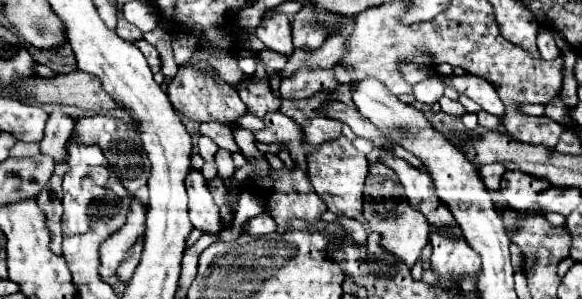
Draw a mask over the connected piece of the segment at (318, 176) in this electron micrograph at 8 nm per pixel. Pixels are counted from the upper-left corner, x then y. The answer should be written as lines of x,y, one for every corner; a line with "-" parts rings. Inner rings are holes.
344,137
334,143
326,143
318,153
308,157
308,177
314,187
314,193
320,195
334,215
344,215
352,219
362,219
362,189
368,175
368,159
364,153
356,151
-
336,205
336,207
334,207

